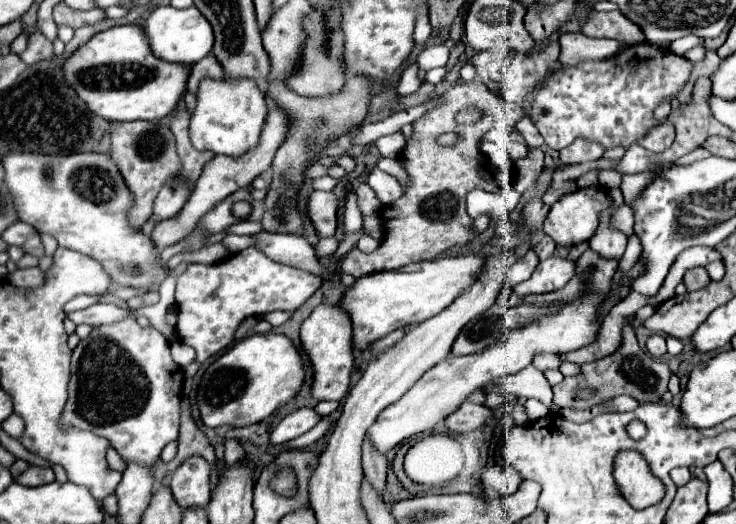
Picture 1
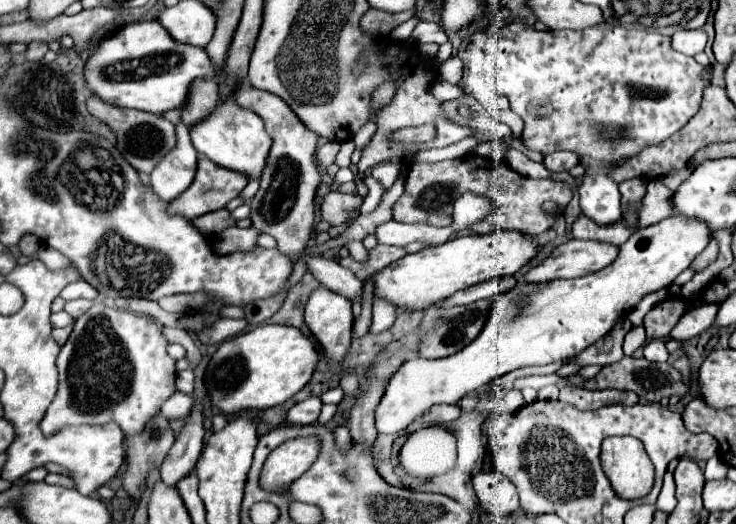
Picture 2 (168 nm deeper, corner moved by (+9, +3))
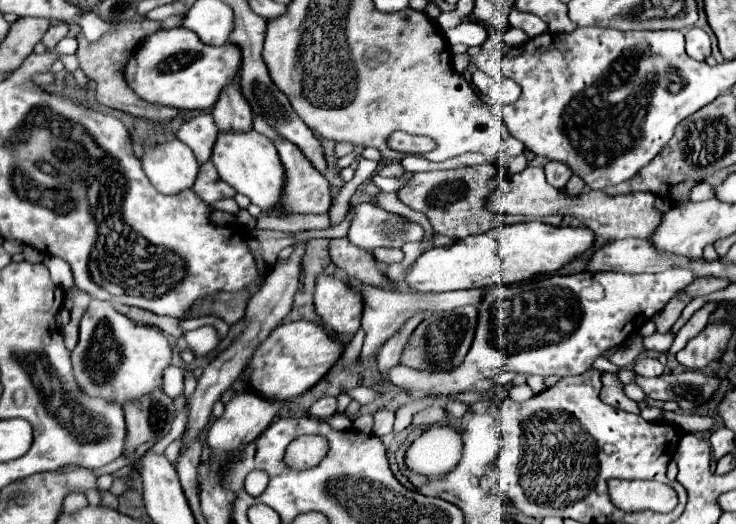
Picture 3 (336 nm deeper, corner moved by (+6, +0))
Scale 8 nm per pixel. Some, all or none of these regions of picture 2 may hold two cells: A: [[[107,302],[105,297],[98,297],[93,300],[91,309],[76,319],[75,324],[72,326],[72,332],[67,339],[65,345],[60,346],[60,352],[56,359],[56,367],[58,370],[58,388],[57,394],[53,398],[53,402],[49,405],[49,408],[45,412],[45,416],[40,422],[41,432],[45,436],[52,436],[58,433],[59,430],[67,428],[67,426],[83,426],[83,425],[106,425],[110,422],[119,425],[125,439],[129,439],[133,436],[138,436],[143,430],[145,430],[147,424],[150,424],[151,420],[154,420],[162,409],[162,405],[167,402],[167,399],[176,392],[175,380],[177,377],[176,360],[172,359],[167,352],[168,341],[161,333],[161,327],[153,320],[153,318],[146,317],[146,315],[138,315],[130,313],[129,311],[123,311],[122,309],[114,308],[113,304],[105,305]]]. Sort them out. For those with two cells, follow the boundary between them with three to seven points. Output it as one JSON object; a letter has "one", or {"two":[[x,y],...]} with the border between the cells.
{"A":"one"}

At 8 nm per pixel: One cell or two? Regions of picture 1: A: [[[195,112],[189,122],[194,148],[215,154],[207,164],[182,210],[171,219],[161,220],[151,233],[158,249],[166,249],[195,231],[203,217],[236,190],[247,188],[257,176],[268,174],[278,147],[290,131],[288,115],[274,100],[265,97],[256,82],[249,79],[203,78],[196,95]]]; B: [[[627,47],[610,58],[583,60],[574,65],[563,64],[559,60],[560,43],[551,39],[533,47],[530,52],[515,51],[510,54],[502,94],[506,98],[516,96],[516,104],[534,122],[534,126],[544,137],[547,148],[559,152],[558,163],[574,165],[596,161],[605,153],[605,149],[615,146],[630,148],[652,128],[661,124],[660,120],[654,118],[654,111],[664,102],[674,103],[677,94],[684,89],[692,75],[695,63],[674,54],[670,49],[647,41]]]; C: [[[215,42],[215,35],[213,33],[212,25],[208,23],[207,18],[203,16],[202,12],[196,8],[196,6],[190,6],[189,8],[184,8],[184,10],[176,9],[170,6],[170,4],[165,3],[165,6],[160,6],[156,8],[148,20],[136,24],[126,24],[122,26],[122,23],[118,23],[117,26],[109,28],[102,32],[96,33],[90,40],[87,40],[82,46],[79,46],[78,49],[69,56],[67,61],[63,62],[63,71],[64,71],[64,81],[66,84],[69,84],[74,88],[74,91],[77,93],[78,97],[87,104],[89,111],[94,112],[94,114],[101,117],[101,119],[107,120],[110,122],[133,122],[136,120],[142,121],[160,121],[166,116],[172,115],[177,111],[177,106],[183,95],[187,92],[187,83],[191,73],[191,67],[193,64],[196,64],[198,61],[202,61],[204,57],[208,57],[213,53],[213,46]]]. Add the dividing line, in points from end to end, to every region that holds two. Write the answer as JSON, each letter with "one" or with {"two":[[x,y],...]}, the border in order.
{"A":{"two":[[266,98],[267,116],[256,145],[238,157],[222,154],[215,155]]},"B":{"two":[[604,149],[595,141],[577,137],[559,151]]},"C":{"two":[[142,23],[148,38],[148,46],[155,55],[169,62],[188,63],[191,66]]}}

